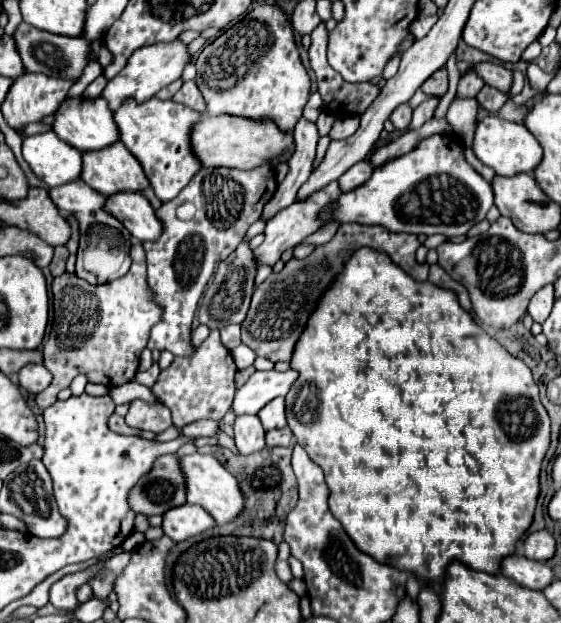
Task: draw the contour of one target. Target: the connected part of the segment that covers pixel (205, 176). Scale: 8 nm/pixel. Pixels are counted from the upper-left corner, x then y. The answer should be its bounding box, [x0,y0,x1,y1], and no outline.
[143,164,277,356]

